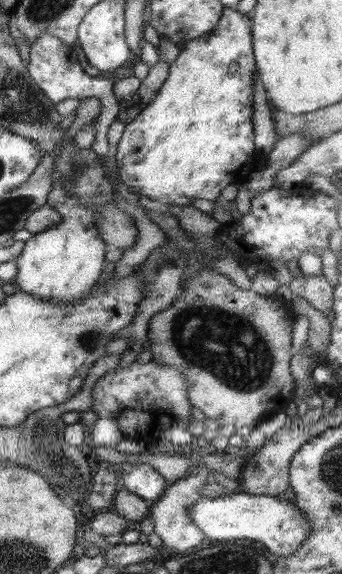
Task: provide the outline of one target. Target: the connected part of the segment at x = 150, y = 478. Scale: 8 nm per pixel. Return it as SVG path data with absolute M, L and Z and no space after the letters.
M124 462L121 465L119 477L121 486L144 501L150 502L155 498L160 498L161 494L165 492L163 490L163 486L165 486L163 476L148 464L132 465Z

